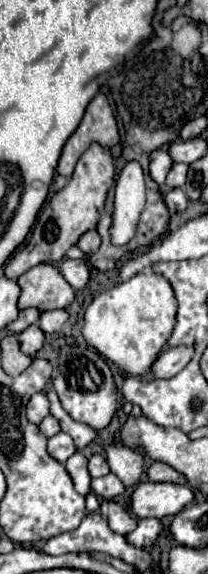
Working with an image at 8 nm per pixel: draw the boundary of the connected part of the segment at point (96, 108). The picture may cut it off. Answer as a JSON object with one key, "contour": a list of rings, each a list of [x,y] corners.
{"contour":[[[99,92],[91,104],[87,106],[87,112],[79,124],[79,128],[73,132],[73,136],[67,140],[63,154],[59,158],[57,172],[65,178],[69,178],[75,170],[75,164],[79,162],[81,154],[93,144],[99,142],[103,148],[113,148],[119,144],[119,130],[113,116],[113,110],[109,106],[109,100],[103,92]]]}

